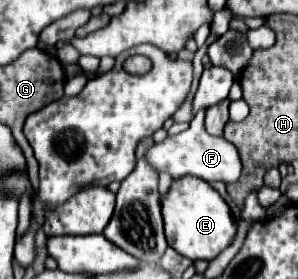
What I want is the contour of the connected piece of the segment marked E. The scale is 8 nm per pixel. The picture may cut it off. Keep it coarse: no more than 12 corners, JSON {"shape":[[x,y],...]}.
{"shape":[[199,178],[161,198],[165,236],[191,260],[237,236],[227,202]]}

